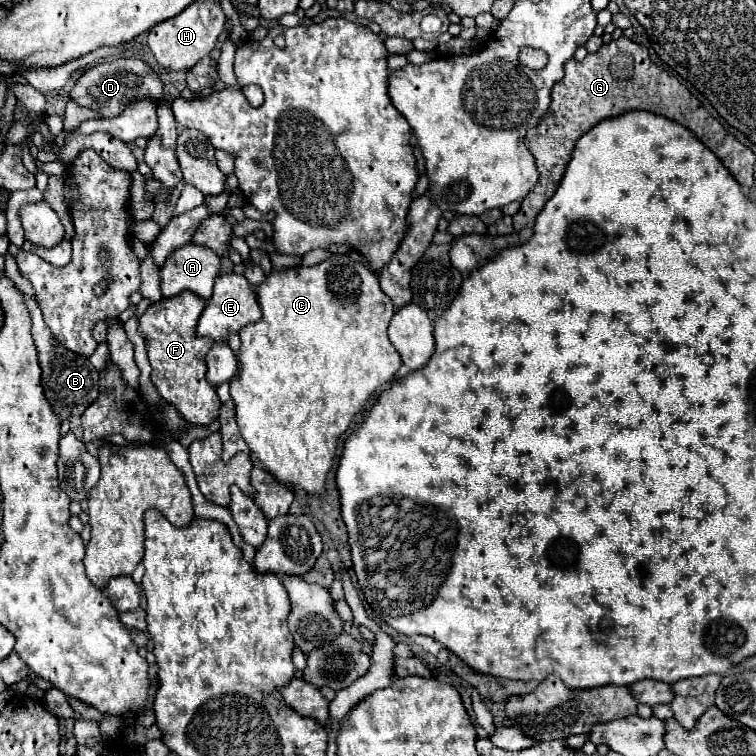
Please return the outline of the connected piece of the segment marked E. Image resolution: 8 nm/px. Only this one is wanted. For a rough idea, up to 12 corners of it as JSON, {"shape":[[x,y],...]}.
{"shape":[[219,273],[197,333],[227,341],[261,319],[237,273]]}

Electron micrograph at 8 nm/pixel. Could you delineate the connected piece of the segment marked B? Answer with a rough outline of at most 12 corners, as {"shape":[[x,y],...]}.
{"shape":[[25,295],[43,369],[41,385],[59,419],[97,399],[99,371],[51,337]]}

